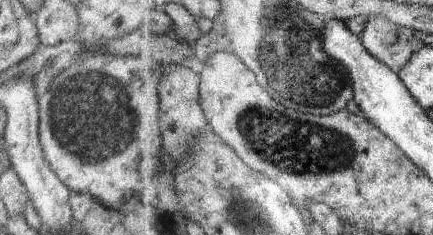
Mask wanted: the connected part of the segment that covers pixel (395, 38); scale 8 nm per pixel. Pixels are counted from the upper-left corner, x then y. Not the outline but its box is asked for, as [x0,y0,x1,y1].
[361,17,416,74]

